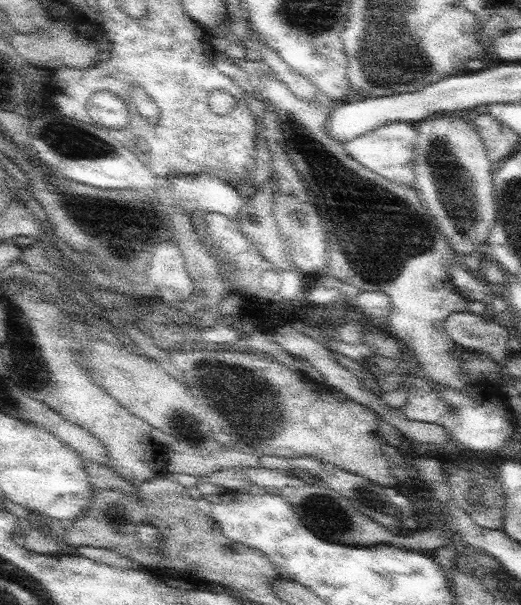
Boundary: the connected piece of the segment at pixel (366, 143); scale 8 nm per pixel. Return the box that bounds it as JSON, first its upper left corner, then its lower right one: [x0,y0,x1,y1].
[345,122,417,187]

